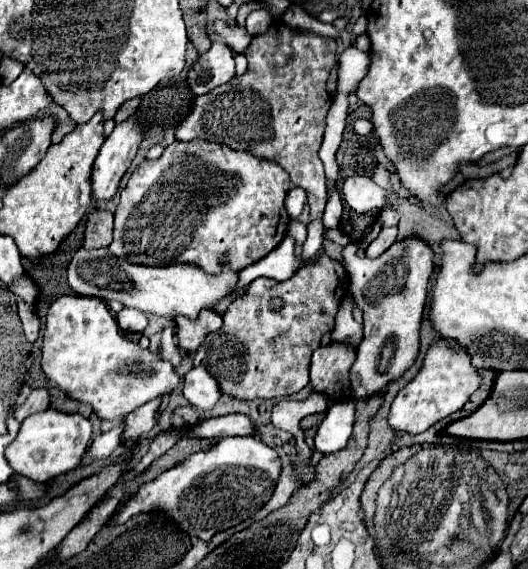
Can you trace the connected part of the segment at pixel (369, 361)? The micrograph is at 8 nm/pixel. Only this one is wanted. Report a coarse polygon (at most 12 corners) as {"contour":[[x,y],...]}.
{"contour":[[421,239],[381,257],[343,247],[363,343],[351,397],[367,399],[419,355],[435,269]]}

